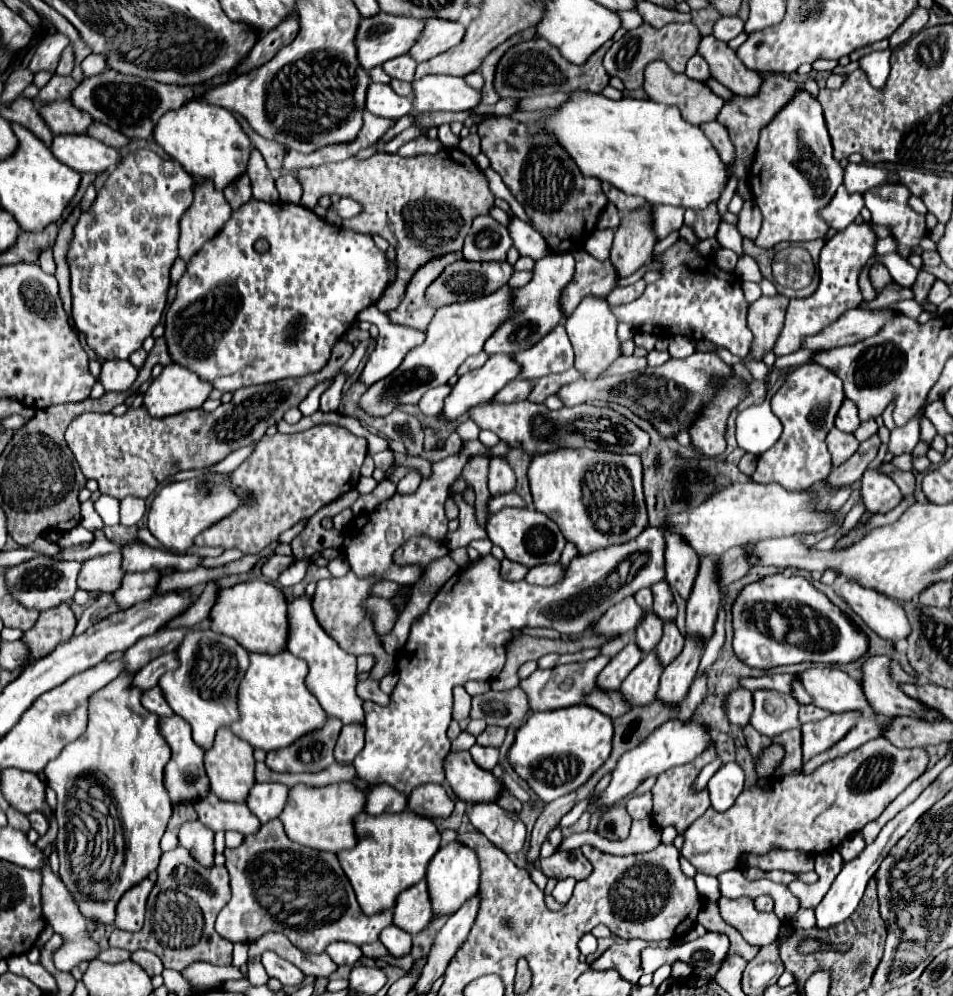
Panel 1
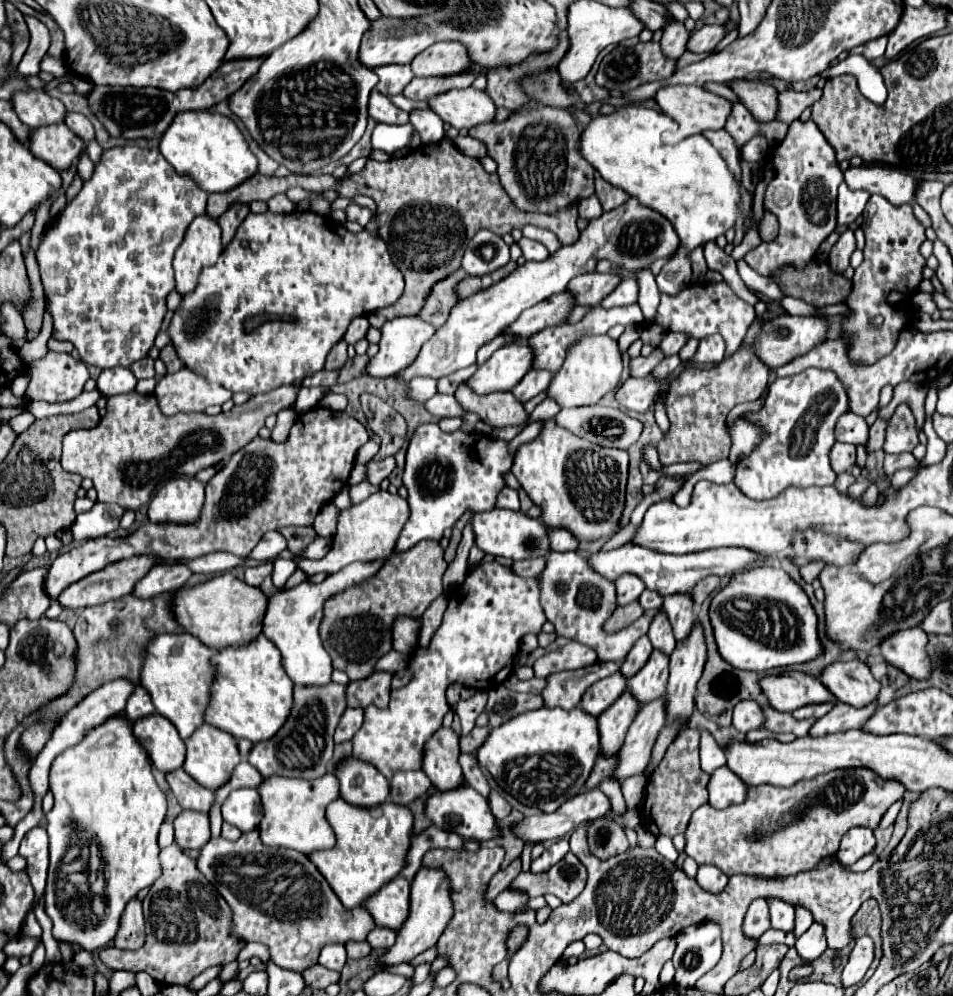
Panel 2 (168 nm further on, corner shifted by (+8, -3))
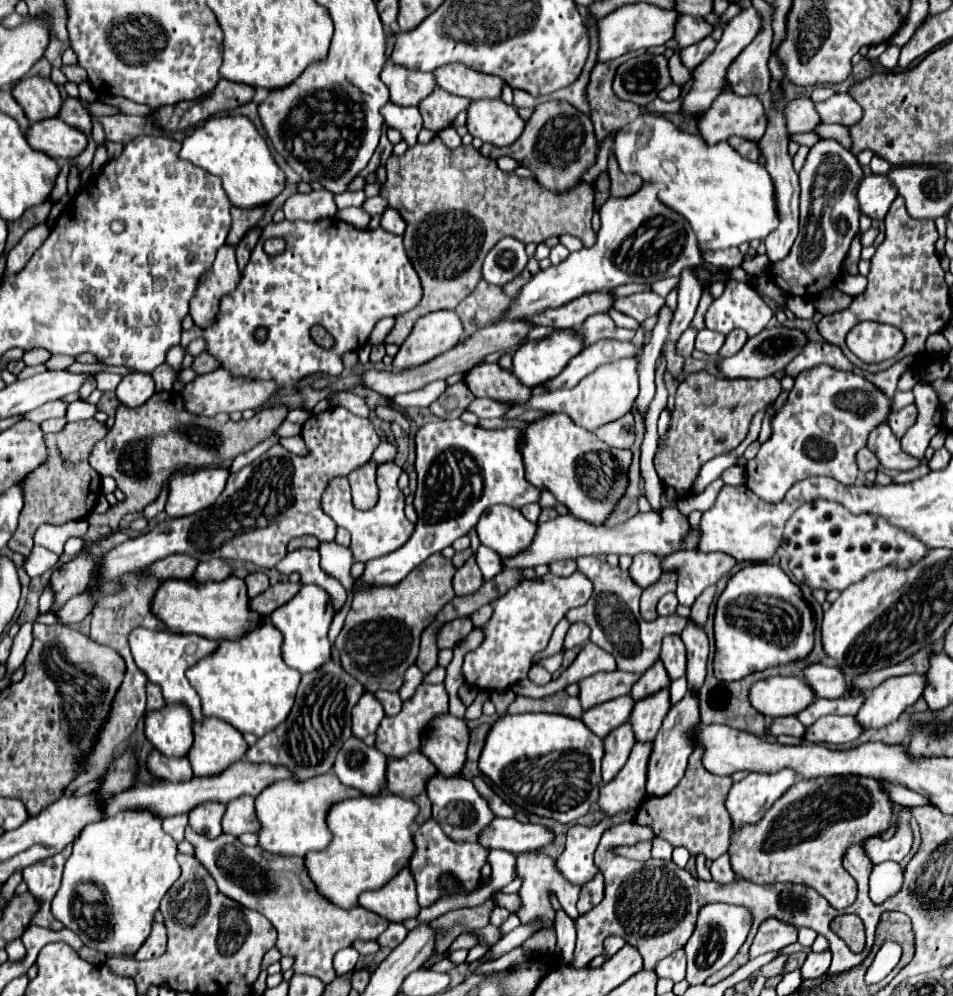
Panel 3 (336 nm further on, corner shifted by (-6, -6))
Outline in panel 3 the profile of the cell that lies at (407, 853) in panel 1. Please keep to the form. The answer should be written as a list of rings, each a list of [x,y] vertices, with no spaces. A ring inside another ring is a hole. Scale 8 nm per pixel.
[[[382,794],[374,798],[358,796],[334,804],[328,812],[328,828],[334,834],[330,846],[322,852],[308,852],[304,864],[316,882],[320,894],[336,902],[340,908],[358,906],[362,892],[380,890],[402,868],[410,864],[414,854],[414,838],[410,826],[418,816],[418,806],[400,796]]]

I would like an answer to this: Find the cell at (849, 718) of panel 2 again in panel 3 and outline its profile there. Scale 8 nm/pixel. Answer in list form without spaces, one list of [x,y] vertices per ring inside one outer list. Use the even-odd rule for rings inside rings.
[[[920,674],[896,676],[884,680],[856,714],[862,730],[876,730],[894,722],[908,706],[912,706],[924,692],[926,678]]]

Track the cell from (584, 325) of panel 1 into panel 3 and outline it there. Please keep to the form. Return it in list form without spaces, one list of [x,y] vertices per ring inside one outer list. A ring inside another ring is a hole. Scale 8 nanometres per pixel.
[[[622,358],[620,362],[608,362],[604,366],[598,366],[588,378],[582,378],[574,388],[570,390],[556,390],[556,392],[544,392],[540,396],[532,396],[526,406],[514,406],[504,414],[504,420],[518,418],[522,412],[536,408],[544,410],[548,414],[554,412],[566,412],[578,426],[586,430],[594,430],[606,422],[612,422],[624,414],[628,414],[634,406],[634,400],[638,396],[638,362],[634,358]]]

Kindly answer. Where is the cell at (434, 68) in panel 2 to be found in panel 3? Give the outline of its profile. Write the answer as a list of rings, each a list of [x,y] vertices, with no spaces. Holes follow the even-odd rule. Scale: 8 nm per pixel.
[[[448,64],[434,70],[436,84],[450,94],[466,96],[472,100],[500,98],[504,82],[496,76],[480,74],[464,64]]]

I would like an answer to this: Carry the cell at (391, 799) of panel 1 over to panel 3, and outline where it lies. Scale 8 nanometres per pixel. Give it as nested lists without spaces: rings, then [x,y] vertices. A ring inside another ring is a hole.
[[[352,736],[344,742],[342,750],[338,752],[334,762],[334,772],[342,784],[360,790],[364,796],[378,796],[386,788],[386,766],[388,758],[384,754],[380,754],[376,748],[370,748],[362,740]]]

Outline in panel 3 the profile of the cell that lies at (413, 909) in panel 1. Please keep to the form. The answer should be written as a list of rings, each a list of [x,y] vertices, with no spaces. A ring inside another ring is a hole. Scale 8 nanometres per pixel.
[[[408,868],[400,870],[384,888],[374,892],[364,892],[360,896],[360,906],[376,912],[388,922],[404,922],[416,918],[420,904],[416,900],[416,884]]]

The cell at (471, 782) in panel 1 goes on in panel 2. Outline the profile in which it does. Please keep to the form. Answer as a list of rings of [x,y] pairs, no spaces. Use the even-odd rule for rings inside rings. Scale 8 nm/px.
[[[440,727],[424,745],[422,771],[438,791],[448,791],[464,783],[458,767],[458,735],[450,727]]]

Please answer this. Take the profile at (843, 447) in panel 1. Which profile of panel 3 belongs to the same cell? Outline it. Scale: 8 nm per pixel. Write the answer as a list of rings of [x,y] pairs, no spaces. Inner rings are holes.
[[[862,448],[856,454],[856,462],[858,462],[860,472],[868,472],[868,470],[876,470],[878,468],[878,458],[868,448]]]

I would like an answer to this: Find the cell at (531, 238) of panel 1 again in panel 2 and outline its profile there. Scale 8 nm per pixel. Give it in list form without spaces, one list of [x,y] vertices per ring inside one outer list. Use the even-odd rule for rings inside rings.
[[[522,237],[518,241],[518,245],[520,245],[522,253],[524,253],[524,259],[528,259],[528,261],[542,261],[542,259],[546,259],[550,255],[548,249],[542,243],[532,241],[532,239],[526,239],[526,237]]]

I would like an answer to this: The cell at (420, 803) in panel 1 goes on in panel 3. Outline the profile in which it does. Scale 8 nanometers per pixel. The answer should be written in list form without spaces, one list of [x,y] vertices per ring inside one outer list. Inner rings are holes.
[[[414,752],[402,760],[388,760],[388,790],[390,794],[414,800],[424,792],[424,780],[436,776],[434,764],[422,754]]]

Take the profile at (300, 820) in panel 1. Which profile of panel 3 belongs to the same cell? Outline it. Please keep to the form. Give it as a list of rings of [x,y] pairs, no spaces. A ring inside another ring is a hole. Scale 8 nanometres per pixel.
[[[334,772],[324,776],[308,778],[302,782],[296,780],[280,780],[272,786],[266,786],[256,798],[256,816],[262,824],[258,834],[260,846],[270,854],[286,854],[300,856],[316,850],[324,850],[332,842],[332,832],[328,830],[326,816],[332,804],[342,802],[346,798],[357,797],[360,792],[344,786]]]

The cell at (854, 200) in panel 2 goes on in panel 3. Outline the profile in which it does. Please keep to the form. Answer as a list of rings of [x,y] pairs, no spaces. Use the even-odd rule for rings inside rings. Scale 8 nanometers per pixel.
[[[866,176],[858,188],[856,198],[864,216],[872,220],[882,220],[892,200],[896,198],[896,190],[884,176]]]

